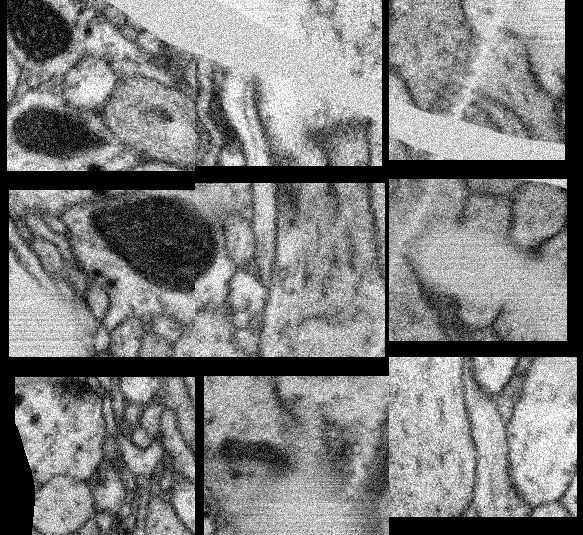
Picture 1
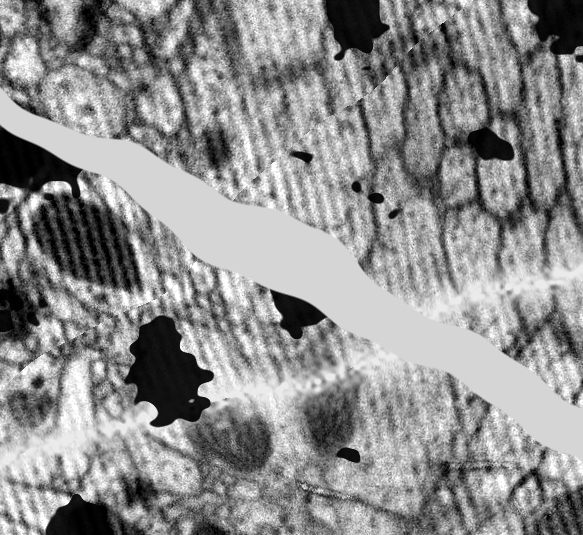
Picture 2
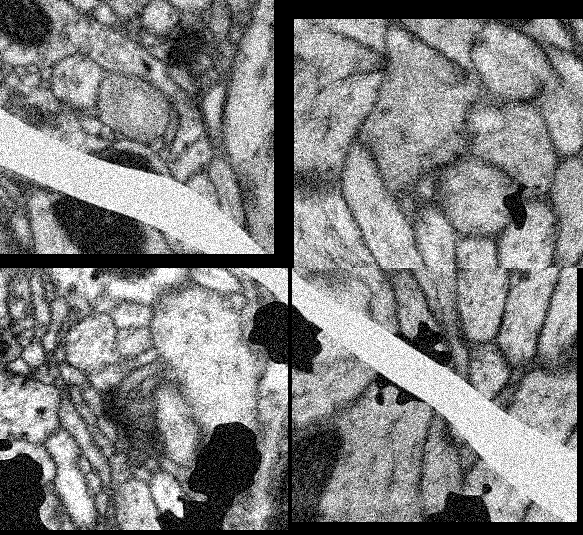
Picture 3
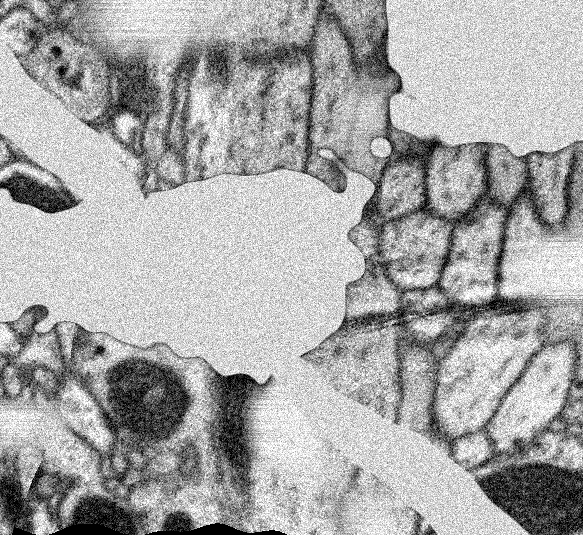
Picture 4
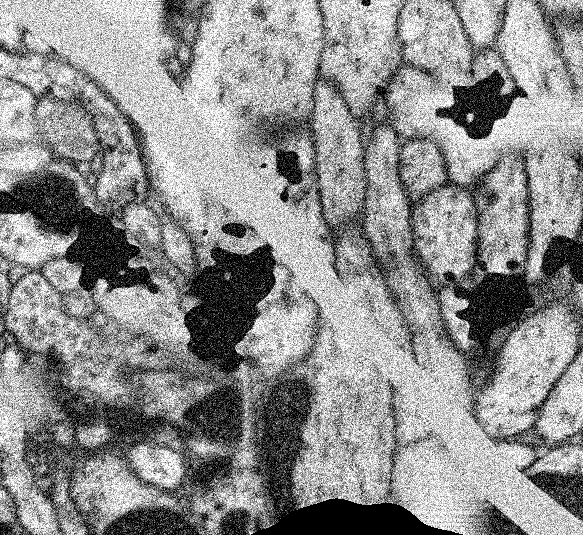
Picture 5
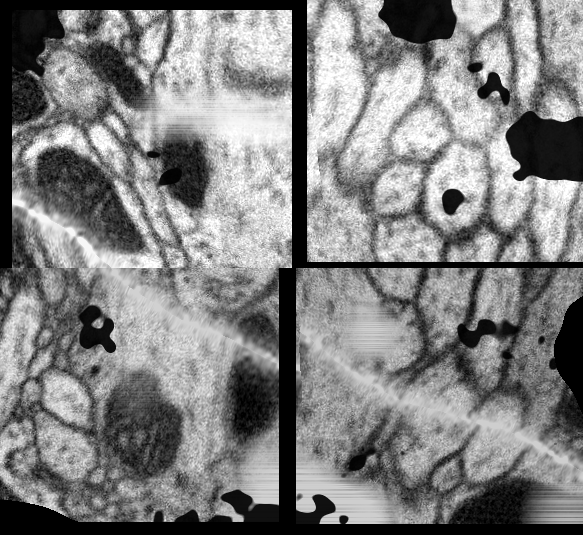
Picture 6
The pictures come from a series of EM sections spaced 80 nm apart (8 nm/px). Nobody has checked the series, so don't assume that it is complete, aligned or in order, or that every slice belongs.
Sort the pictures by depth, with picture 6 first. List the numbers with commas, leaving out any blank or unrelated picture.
6, 2, 4, 1, 3, 5

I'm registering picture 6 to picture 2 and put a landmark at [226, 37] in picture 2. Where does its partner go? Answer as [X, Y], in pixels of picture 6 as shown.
[201, 55]

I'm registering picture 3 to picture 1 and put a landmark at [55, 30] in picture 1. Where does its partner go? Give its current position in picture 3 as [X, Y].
[40, 23]

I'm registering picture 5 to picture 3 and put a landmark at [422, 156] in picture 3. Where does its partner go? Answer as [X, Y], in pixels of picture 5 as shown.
[373, 75]

